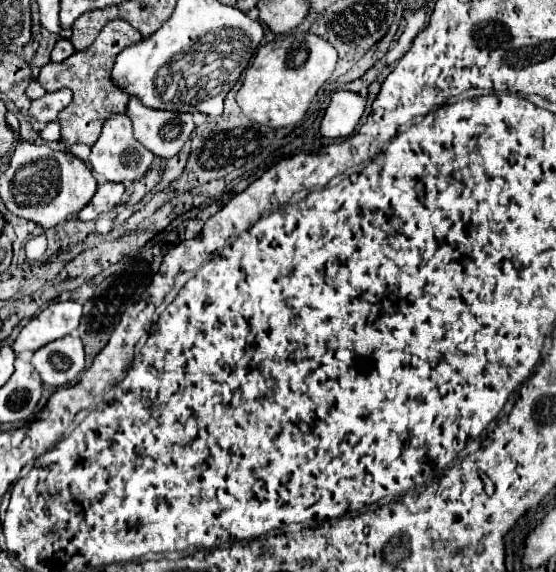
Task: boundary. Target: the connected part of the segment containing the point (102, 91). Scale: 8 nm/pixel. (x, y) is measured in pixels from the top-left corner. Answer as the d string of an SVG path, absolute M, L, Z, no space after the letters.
M114 19L110 23L106 23L100 31L100 35L96 37L96 41L86 49L86 51L76 51L74 55L70 55L66 61L62 63L48 63L40 69L40 77L38 83L50 93L62 87L72 89L74 99L72 103L60 112L58 121L62 127L62 143L74 145L74 143L84 143L84 145L94 145L96 139L100 137L102 125L106 119L110 119L110 115L116 113L124 113L126 111L126 103L128 103L128 95L122 95L122 91L118 91L118 87L114 87L112 79L110 79L110 71L114 65L116 55L142 41L142 35L126 21L122 19Z

